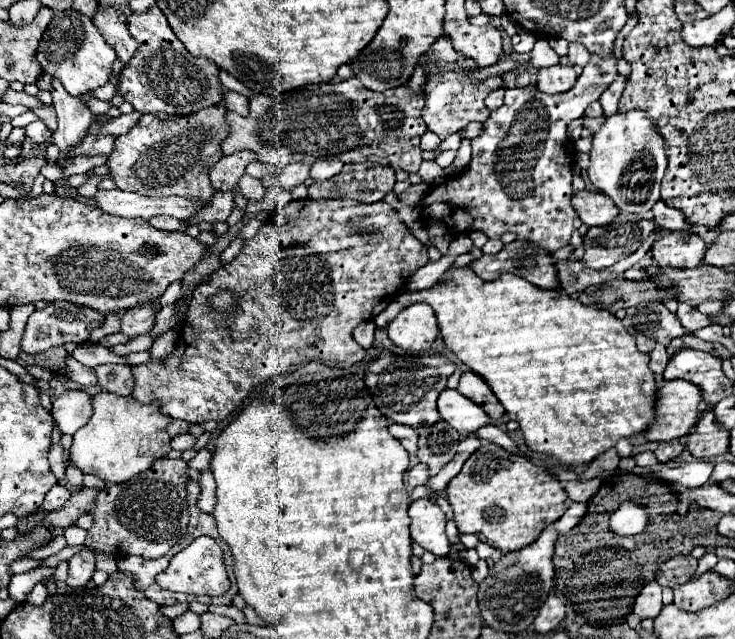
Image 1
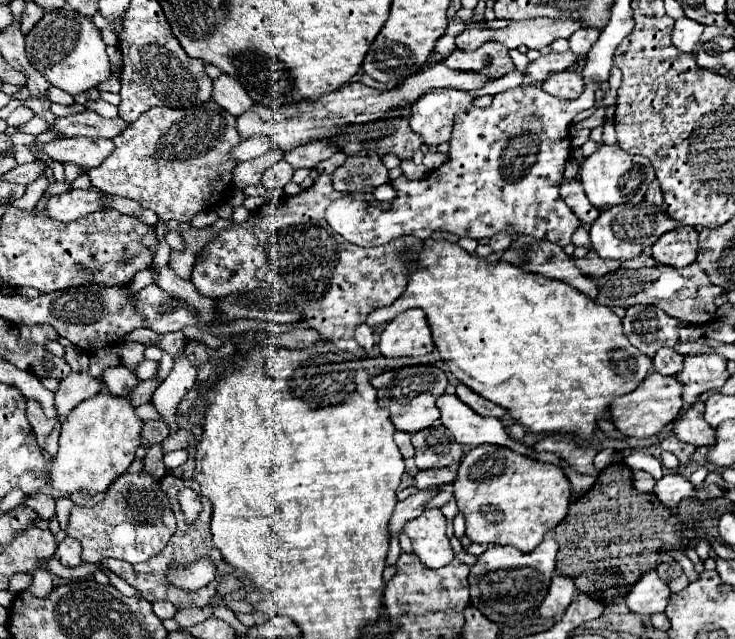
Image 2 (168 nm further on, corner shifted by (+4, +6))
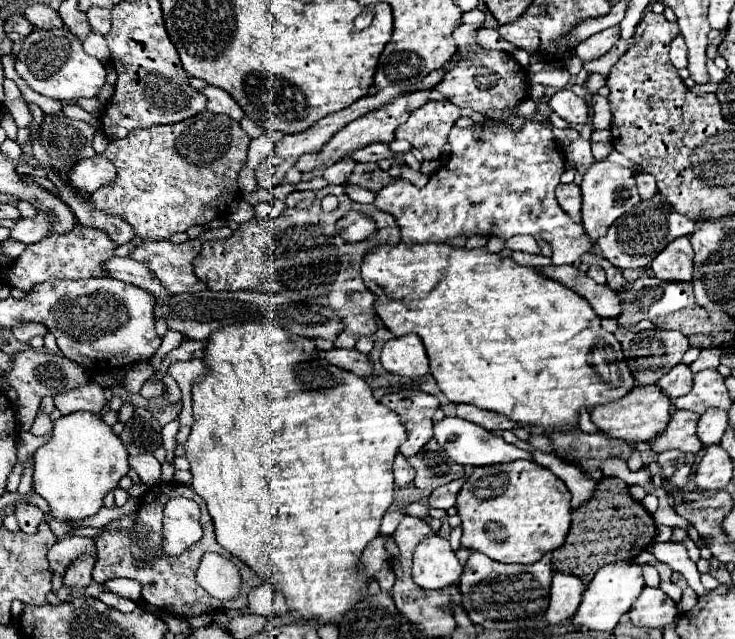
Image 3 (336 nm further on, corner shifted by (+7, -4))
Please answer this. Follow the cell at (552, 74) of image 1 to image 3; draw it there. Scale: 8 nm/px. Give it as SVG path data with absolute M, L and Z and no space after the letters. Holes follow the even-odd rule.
M560 90L548 100L550 108L570 124L586 124L590 118L590 110L586 102L576 96L572 90Z

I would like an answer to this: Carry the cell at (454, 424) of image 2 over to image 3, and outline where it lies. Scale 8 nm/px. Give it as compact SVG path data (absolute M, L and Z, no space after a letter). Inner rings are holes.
M444 418L440 422L434 424L434 438L436 442L448 452L448 456L462 464L462 466L490 466L490 464L508 464L514 460L532 460L532 456L512 444L506 444L500 436L496 436L494 432L484 430L478 424L460 420L460 418Z

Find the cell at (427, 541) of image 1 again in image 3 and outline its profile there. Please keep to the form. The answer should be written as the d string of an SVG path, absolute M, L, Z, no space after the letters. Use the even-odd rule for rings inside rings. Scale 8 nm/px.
M430 536L414 550L412 578L426 590L440 590L458 584L462 570L464 568L450 548L450 542L442 536Z

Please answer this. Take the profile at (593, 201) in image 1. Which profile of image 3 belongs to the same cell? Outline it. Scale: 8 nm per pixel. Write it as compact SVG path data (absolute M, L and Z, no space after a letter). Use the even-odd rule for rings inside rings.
M572 182L572 184L560 184L556 188L556 198L558 198L558 204L562 206L562 210L574 220L574 222L580 222L580 204L582 204L582 198L580 198L580 188Z

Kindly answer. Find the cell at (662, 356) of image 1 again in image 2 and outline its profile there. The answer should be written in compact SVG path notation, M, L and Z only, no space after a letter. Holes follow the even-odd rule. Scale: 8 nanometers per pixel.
M659 348L657 354L653 356L653 370L659 372L659 374L677 374L683 366L683 356L677 354L673 348Z

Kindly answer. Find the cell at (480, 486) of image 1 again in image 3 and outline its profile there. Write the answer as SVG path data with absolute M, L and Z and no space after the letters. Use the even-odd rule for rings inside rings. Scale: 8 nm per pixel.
M514 460L502 466L488 466L484 472L472 474L458 494L458 516L462 518L462 546L478 550L498 562L534 564L546 552L556 550L566 540L570 528L570 492L566 484L548 468L532 460Z

